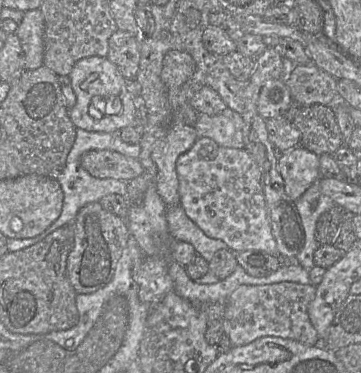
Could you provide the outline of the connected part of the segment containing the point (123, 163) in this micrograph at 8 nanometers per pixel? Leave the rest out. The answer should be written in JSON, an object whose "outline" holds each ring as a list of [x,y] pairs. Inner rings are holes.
{"outline":[[[90,150],[81,157],[81,166],[93,177],[131,181],[144,169],[138,159],[112,150]]]}

